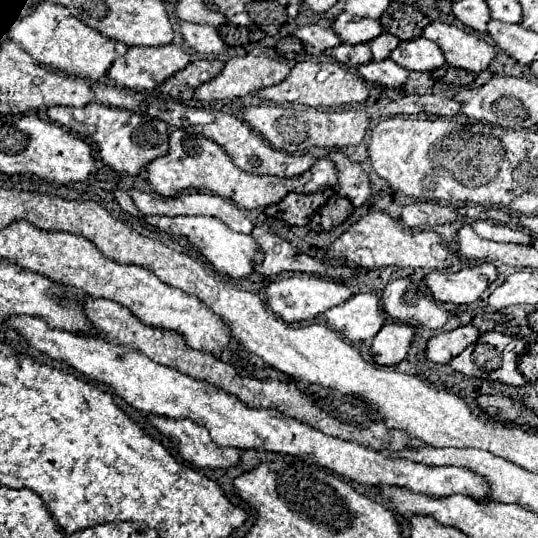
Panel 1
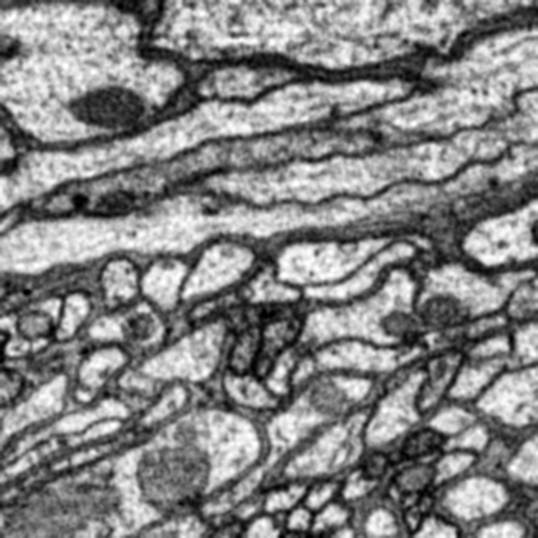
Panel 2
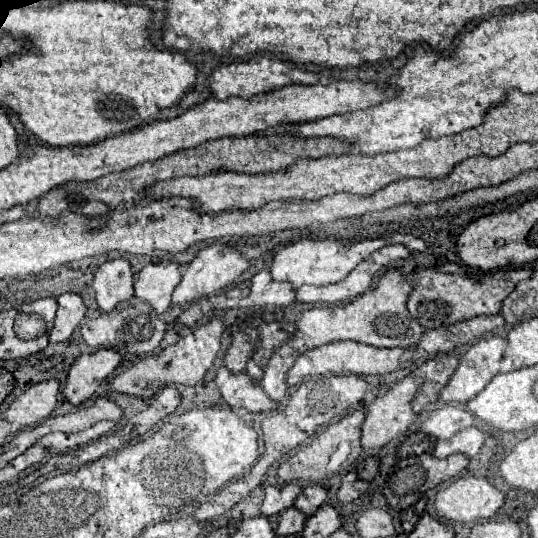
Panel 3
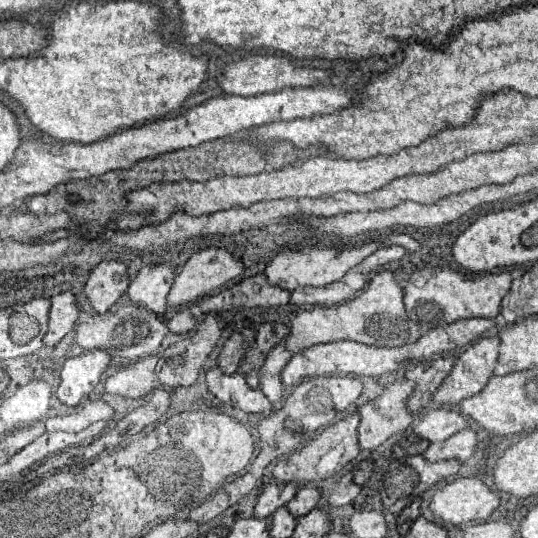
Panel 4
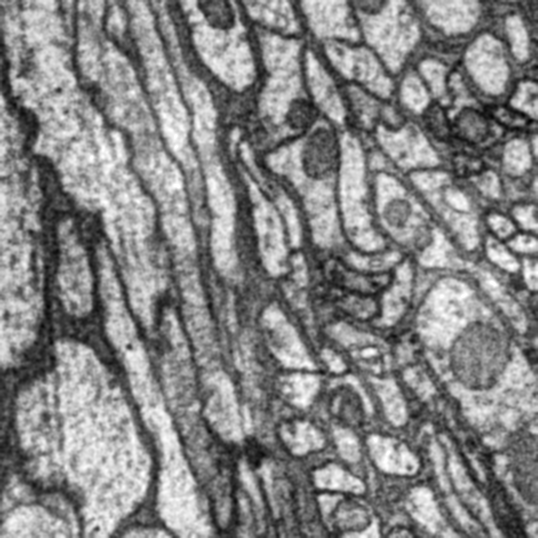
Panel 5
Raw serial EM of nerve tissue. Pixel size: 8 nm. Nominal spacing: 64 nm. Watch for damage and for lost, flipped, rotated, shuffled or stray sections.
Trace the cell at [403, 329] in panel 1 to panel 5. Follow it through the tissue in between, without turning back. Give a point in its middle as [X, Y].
[302, 436]

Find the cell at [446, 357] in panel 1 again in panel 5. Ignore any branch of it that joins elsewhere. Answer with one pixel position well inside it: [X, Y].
[331, 477]

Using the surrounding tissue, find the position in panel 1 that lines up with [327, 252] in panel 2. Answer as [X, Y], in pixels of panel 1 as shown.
[212, 249]

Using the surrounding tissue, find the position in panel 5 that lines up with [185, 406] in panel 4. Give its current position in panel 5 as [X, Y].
[412, 342]

